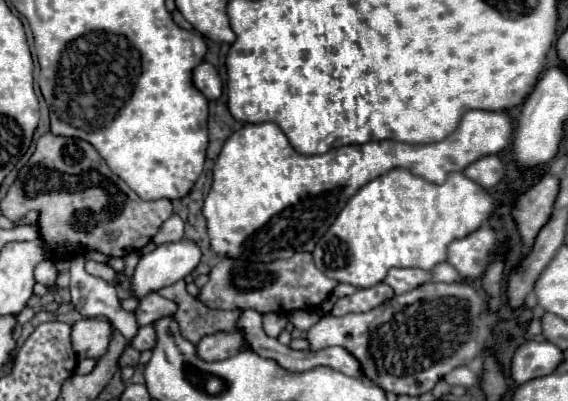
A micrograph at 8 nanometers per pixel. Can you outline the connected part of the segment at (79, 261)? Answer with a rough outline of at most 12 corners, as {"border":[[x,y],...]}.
{"border":[[84,258],[70,268],[70,294],[84,318],[108,316],[132,338],[132,312],[120,308],[110,282],[84,270]]}

